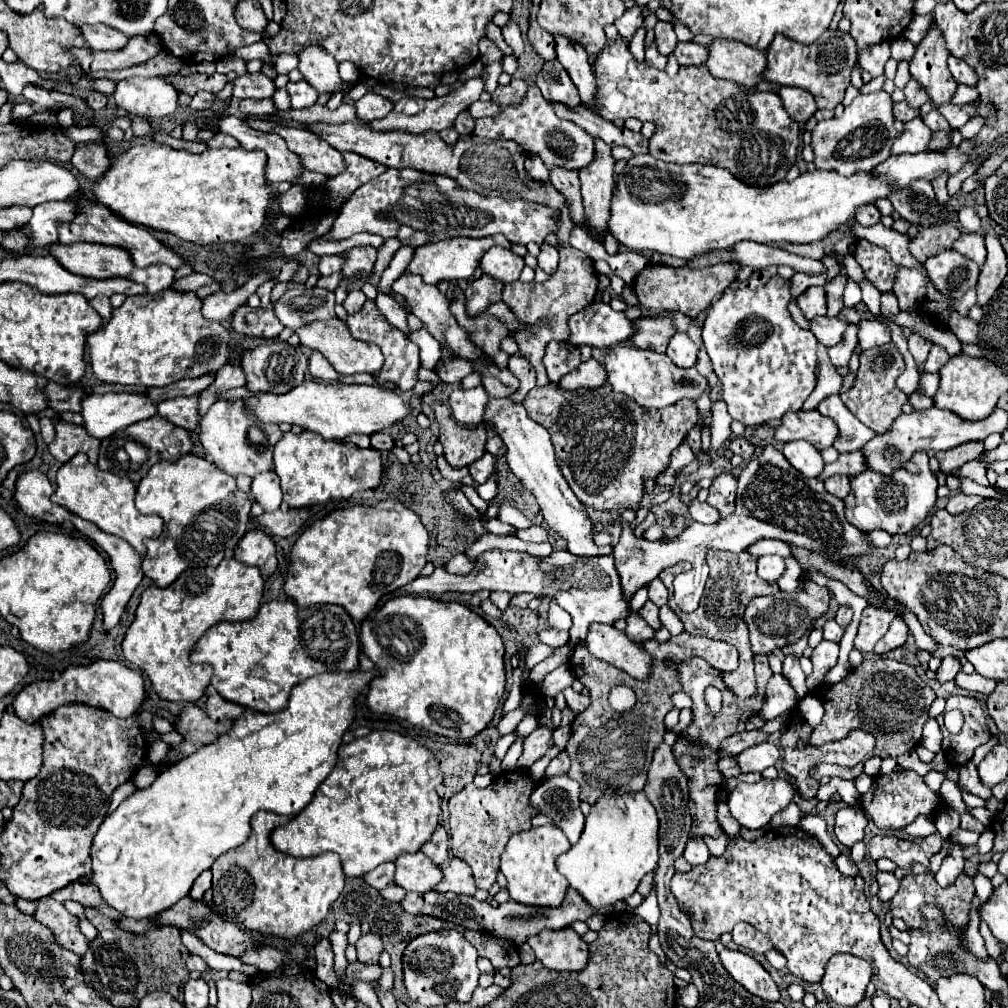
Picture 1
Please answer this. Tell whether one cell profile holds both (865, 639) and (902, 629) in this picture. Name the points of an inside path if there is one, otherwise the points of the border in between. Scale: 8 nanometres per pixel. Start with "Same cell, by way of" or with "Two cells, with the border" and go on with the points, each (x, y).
Two cells, with the border (874, 651), (878, 640), (881, 640), (886, 635), (892, 620), (898, 614)

